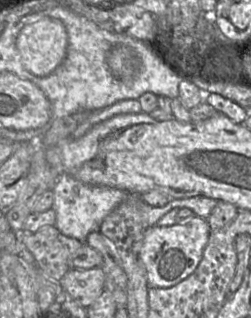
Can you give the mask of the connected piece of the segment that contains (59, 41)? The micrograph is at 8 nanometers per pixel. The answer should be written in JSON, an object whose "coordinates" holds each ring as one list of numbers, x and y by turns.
{"coordinates":[[42,18,24,26,16,40,24,68,37,77,55,71,65,58,67,44,66,28,54,18]]}

